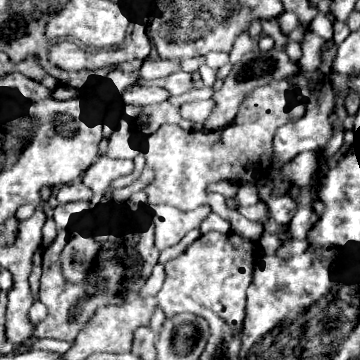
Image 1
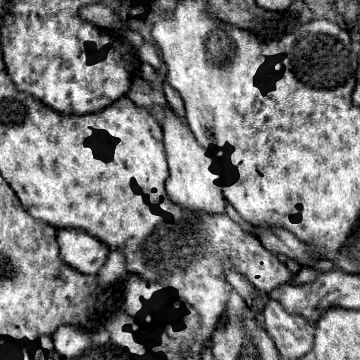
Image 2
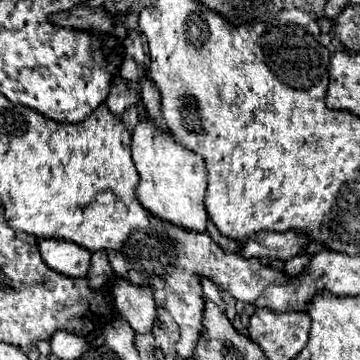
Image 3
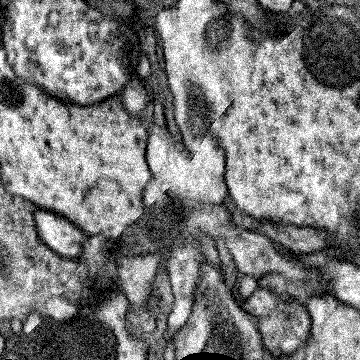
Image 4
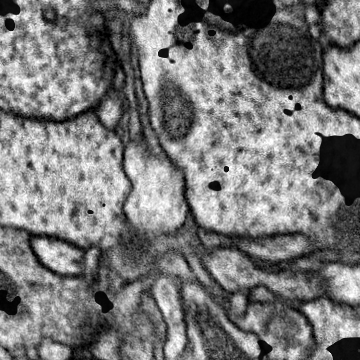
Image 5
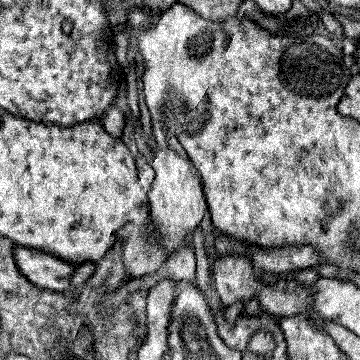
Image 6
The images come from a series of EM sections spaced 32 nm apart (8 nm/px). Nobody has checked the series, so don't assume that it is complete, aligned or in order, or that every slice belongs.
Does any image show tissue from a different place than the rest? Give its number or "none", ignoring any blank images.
1

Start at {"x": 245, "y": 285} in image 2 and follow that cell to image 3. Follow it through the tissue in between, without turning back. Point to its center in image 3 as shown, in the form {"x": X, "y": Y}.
{"x": 211, "y": 293}

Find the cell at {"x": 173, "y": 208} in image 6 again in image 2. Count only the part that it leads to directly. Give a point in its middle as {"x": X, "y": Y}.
{"x": 194, "y": 171}

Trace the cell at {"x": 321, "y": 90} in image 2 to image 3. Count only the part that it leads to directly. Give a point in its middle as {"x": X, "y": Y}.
{"x": 261, "y": 106}

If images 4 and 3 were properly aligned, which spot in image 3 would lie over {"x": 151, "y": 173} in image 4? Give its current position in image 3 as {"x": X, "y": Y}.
{"x": 140, "y": 176}

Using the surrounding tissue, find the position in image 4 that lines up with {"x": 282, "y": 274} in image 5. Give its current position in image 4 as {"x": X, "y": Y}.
{"x": 298, "y": 265}

